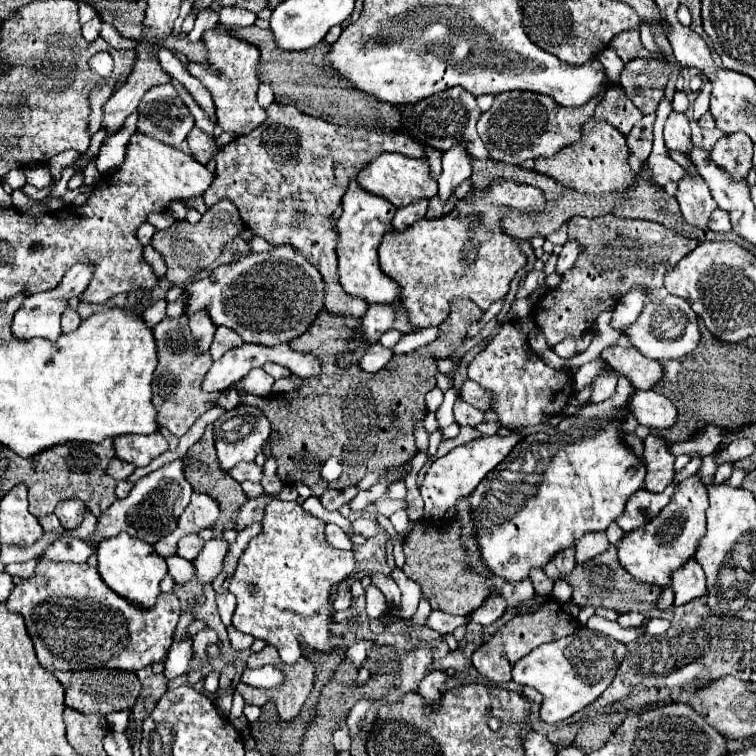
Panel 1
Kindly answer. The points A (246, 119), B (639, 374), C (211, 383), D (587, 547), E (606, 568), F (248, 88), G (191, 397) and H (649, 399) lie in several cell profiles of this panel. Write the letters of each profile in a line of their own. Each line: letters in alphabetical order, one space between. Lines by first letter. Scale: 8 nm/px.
A F
B
C
D
E
G
H

